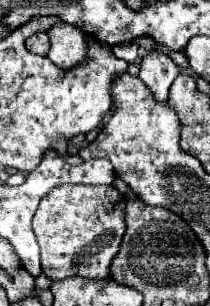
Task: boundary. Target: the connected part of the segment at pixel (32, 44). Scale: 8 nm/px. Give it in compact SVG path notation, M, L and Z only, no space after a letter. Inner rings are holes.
M38 32L38 34L30 36L30 38L26 38L26 48L28 48L28 52L32 52L32 54L46 56L46 50L50 48L50 42L48 42L48 38L46 38L46 32Z

